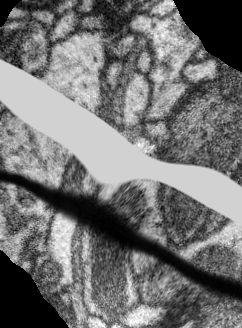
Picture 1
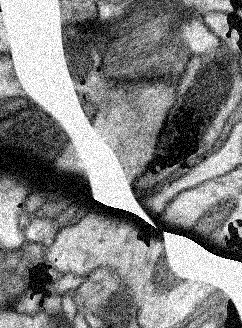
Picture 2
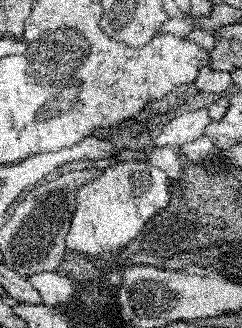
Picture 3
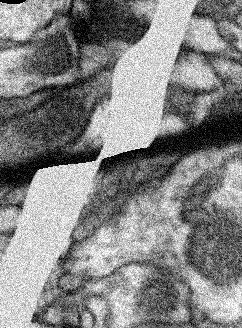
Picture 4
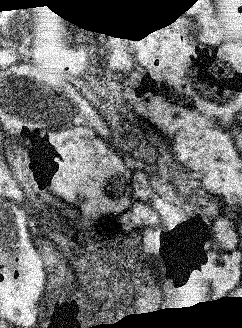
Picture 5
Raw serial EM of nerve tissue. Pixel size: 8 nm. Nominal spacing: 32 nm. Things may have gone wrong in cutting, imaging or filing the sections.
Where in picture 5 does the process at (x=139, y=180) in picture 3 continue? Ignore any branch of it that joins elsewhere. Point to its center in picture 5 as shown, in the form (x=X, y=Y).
(x=76, y=163)

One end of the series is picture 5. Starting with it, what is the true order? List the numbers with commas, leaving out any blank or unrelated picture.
5, 4, 3, 2, 1

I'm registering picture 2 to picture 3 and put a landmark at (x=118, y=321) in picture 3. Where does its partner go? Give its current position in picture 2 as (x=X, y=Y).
(x=97, y=29)

